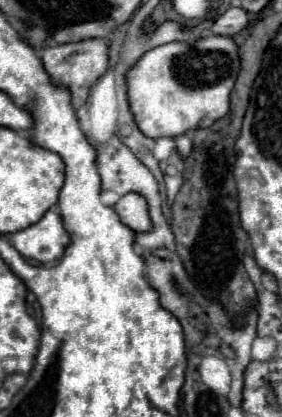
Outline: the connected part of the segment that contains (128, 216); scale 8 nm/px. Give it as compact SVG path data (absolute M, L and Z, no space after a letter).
M126 193L120 197L120 201L114 205L120 221L130 227L132 231L136 233L144 233L144 231L150 231L152 227L152 221L150 221L150 215L148 215L148 203L146 203L146 197L140 195L140 193Z

